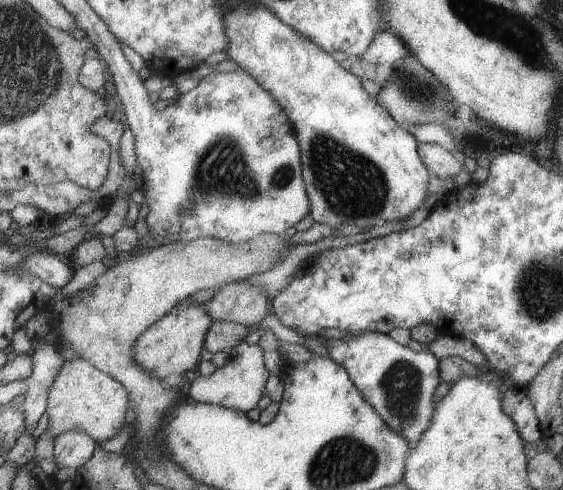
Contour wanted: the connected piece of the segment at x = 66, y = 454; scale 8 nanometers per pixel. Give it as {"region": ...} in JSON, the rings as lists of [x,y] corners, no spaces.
{"region":[[[68,430],[56,438],[56,460],[54,466],[60,468],[82,468],[98,450],[98,442],[92,434],[84,430]]]}

